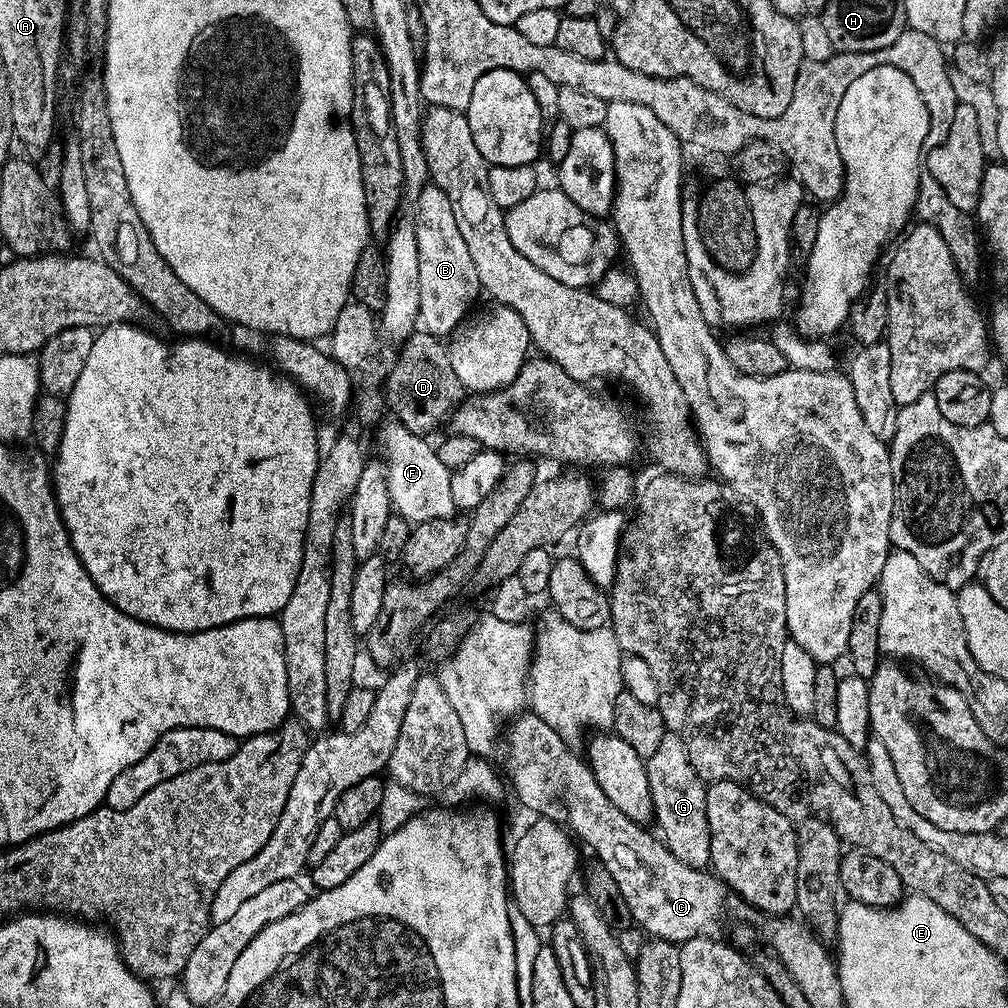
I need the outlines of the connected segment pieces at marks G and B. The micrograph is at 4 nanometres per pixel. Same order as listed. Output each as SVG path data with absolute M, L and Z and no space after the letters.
M665 734L658 742L658 750L647 757L650 798L654 813L654 824L657 824L659 835L664 845L682 862L691 868L707 869L710 864L710 830L706 818L705 781L694 770L686 754L682 738L675 734Z
M429 183L428 187L420 191L414 208L418 234L418 324L431 336L448 338L465 323L464 315L471 310L476 295L481 295L478 270L474 270L474 261L470 258L470 250L466 250L466 241L458 231L458 222L454 222L454 206L450 206L450 198L446 198L446 194L442 194L436 184Z

